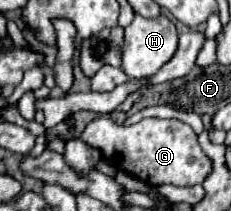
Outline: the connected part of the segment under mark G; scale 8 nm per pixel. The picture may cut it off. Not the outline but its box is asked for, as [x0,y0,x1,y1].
[77,117,211,185]

